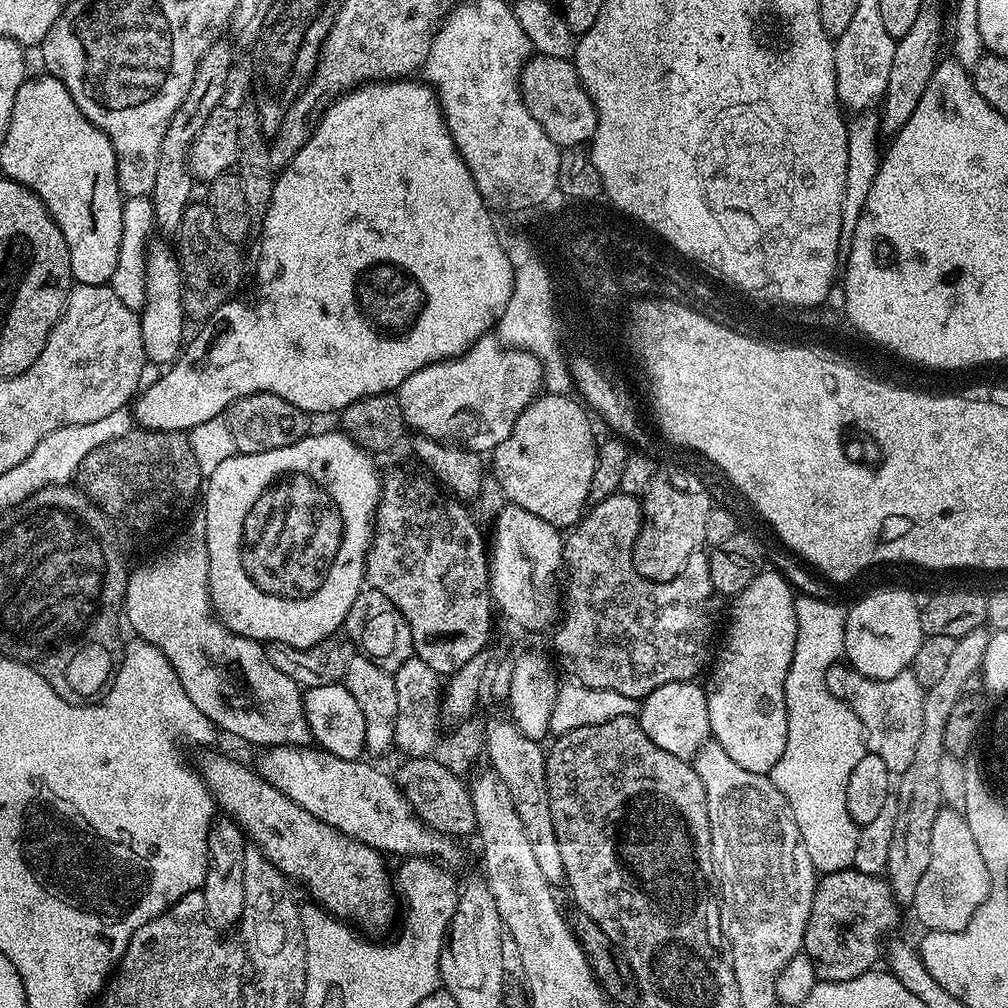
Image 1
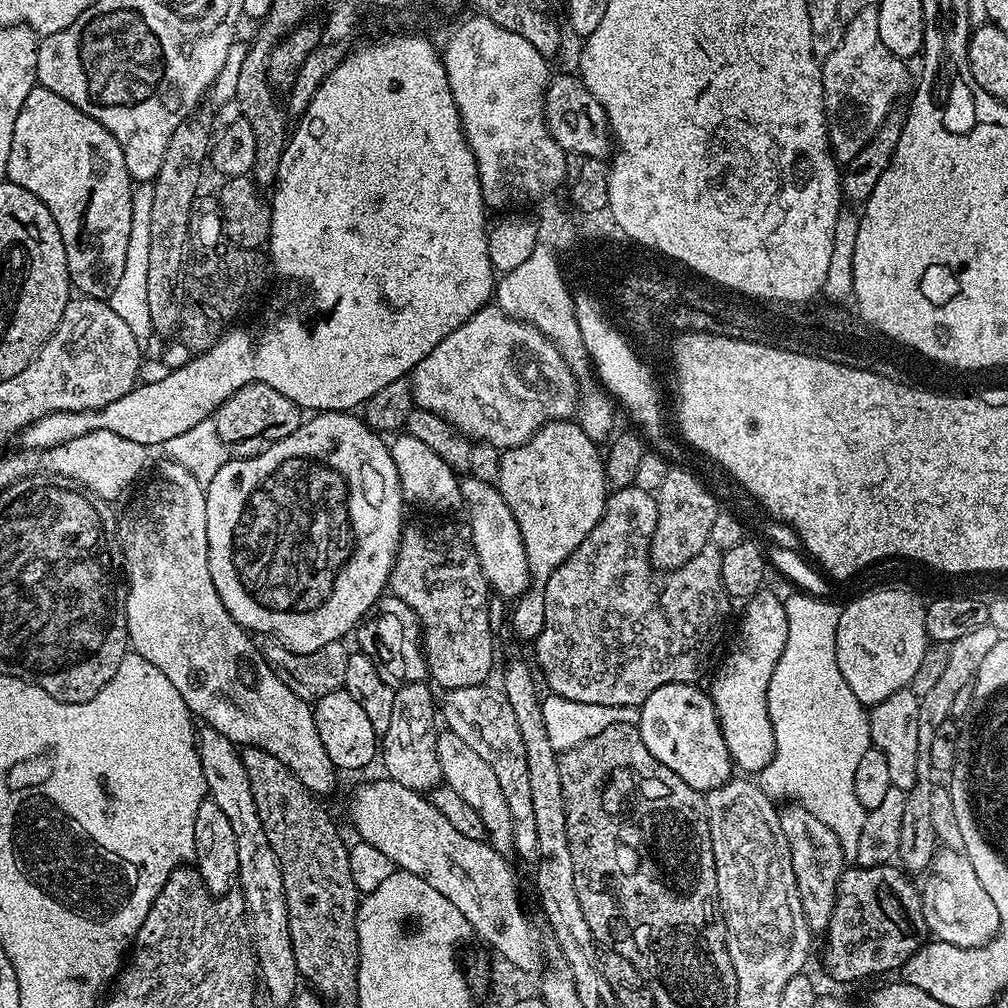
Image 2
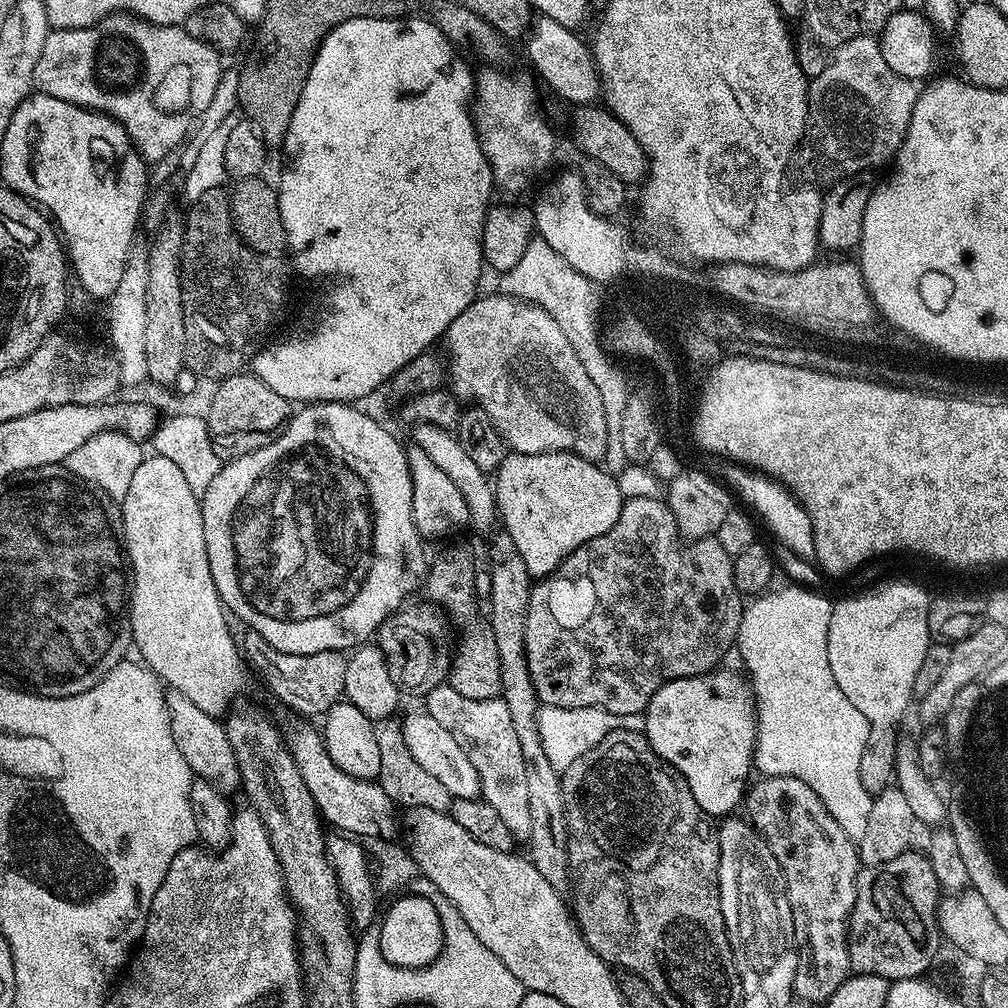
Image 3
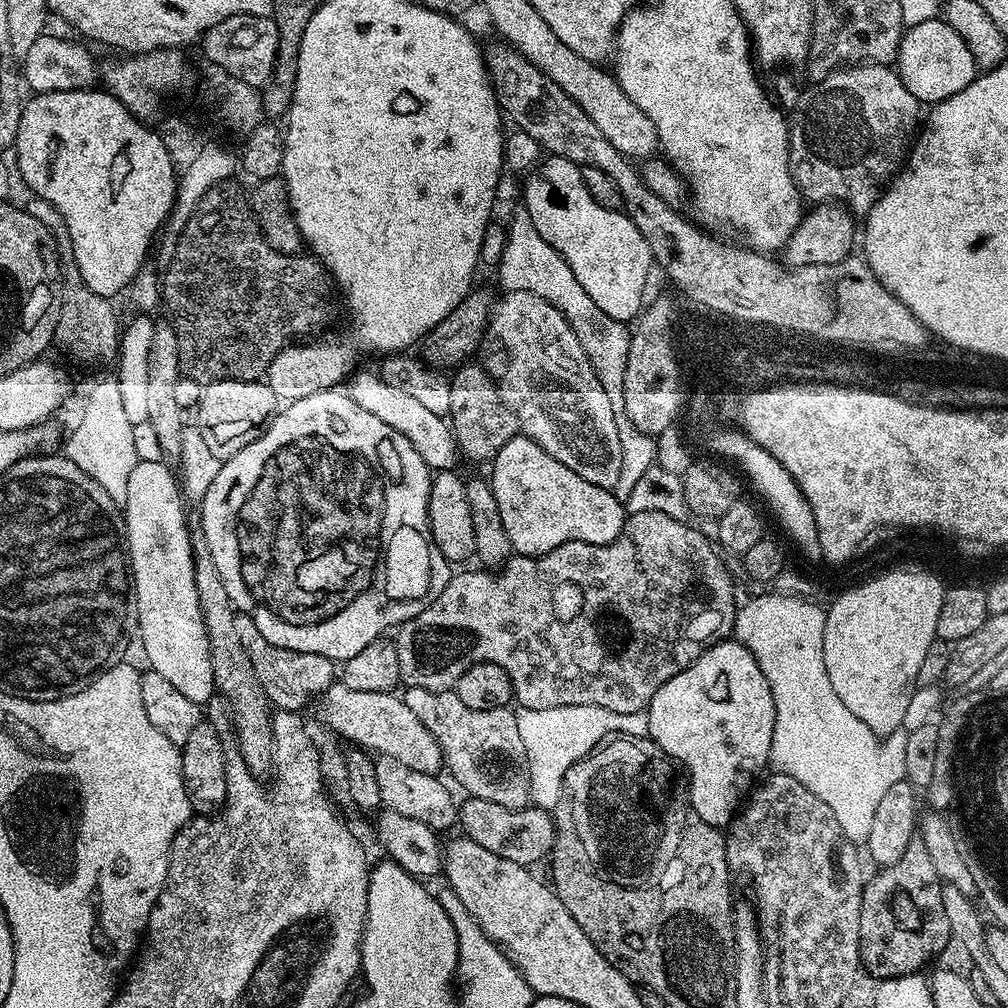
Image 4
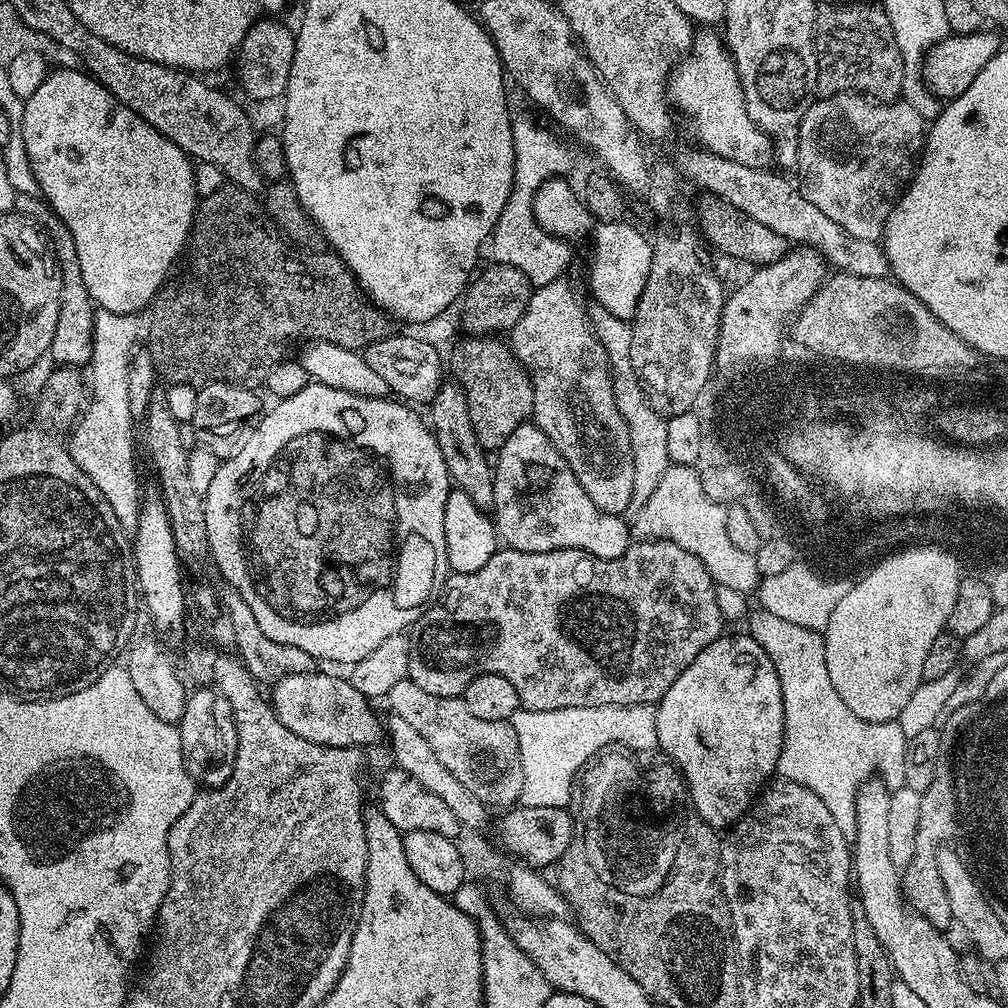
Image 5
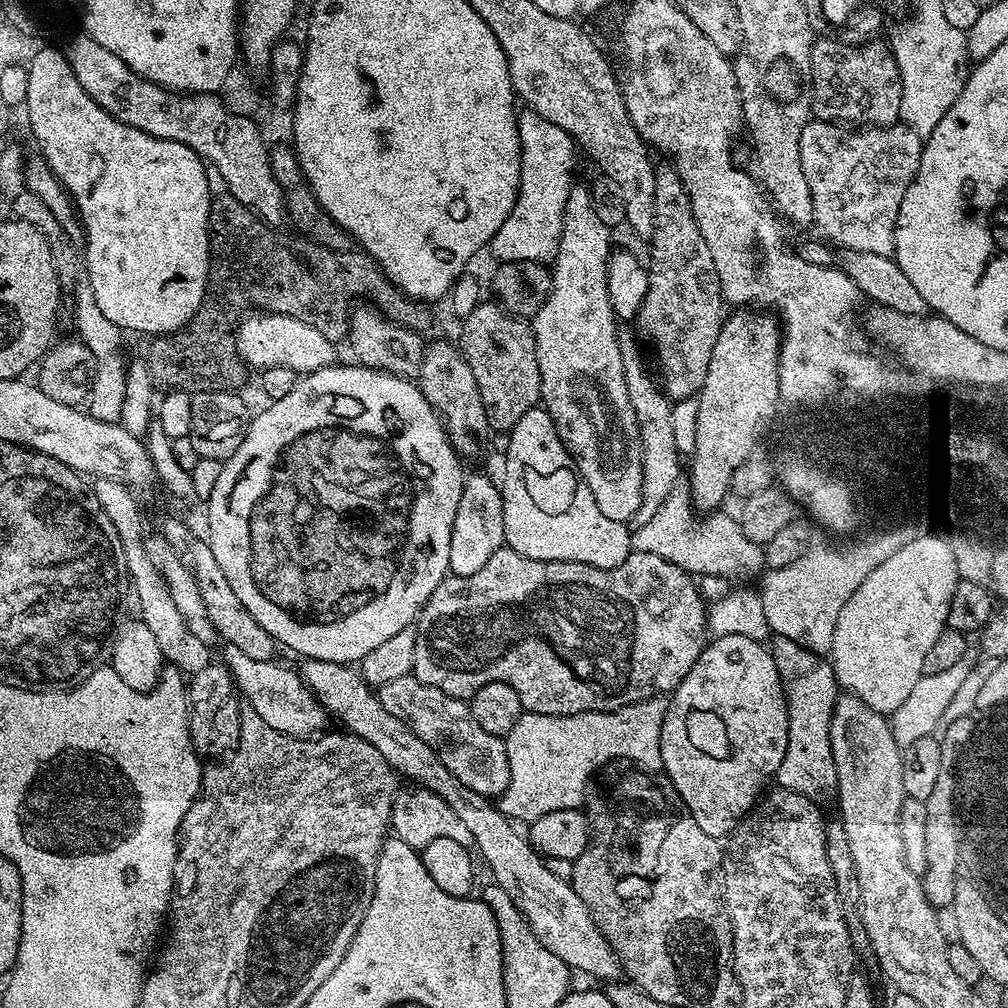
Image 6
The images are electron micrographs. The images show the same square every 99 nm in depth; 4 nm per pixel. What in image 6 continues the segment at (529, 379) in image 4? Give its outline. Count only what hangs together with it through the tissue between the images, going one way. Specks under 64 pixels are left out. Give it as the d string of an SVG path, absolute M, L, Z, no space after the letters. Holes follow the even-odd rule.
M573 183L570 198L566 198L560 249L550 268L552 289L530 323L538 354L540 404L550 414L566 450L576 463L576 471L586 486L590 486L598 510L614 522L628 522L642 502L642 454L638 418L634 418L634 406L630 406L630 394L626 391L618 321L608 293L608 258L613 247L608 232L611 232L609 225L604 224L594 211L589 185Z

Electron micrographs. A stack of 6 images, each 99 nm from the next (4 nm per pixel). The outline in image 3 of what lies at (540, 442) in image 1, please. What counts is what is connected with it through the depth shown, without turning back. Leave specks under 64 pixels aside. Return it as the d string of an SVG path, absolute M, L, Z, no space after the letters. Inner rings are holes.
M512 452L505 455L504 461L494 473L496 511L499 519L502 521L503 531L508 532L510 538L514 538L514 546L518 546L518 554L522 554L522 562L526 562L526 570L529 577L543 578L549 576L571 552L578 550L578 546L582 546L586 542L598 538L598 534L606 534L606 530L610 530L610 526L614 526L614 522L618 522L618 514L622 510L626 498L620 493L616 476L613 473L603 472L600 467L599 463L582 458L576 455L575 452L543 452L537 456L527 456L521 452Z

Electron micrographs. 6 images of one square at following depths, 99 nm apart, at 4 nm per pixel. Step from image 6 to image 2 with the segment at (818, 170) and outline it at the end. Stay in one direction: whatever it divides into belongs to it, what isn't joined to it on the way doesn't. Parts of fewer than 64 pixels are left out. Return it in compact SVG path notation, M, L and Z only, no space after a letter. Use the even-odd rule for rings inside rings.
M875 7L862 10L855 18L846 26L846 34L842 34L842 42L838 42L838 46L830 55L823 57L822 60L822 86L824 87L824 113L828 115L828 142L832 150L833 156L837 161L847 162L854 159L863 147L872 141L875 132L882 126L885 119L890 116L892 107L896 104L896 99L900 96L900 91L904 88L904 64L905 61L901 57L896 56L890 50L886 50L886 45L882 43L882 38L878 38L878 14Z

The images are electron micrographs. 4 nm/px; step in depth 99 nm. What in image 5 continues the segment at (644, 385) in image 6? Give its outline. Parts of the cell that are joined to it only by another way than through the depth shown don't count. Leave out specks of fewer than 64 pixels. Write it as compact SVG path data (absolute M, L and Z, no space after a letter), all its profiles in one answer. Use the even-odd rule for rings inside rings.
M596 306L590 312L592 329L596 331L598 342L608 355L609 369L613 375L615 401L618 402L619 413L626 420L626 430L630 432L630 450L634 454L634 490L630 493L630 509L633 513L646 506L646 498L654 494L654 486L658 486L658 478L666 474L669 466L666 454L666 426L668 420L650 406L646 394L641 390L634 365L630 362L630 341L633 338L631 323L625 317L610 314L610 310Z

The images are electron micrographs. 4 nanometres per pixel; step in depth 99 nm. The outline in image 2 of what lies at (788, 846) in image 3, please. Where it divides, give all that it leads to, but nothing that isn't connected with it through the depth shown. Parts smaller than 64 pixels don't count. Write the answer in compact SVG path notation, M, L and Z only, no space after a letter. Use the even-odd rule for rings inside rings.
M788 802L785 805L785 808L779 809L780 821L782 830L786 834L786 842L790 846L804 917L809 930L814 934L823 934L828 931L830 914L834 910L836 901L836 887L846 867L844 851L838 842L838 834L834 834L834 830L830 830L826 822L818 822L814 814L810 814L795 802Z

